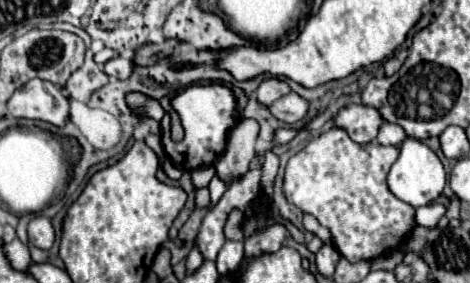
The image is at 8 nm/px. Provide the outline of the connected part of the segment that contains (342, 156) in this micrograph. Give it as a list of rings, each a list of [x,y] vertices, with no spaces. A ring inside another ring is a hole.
[[[332,127],[288,159],[282,185],[284,197],[328,227],[334,247],[350,263],[386,255],[404,243],[416,227],[414,207],[400,201],[386,185],[388,169],[398,159],[398,151],[392,145],[354,143],[346,131]]]

